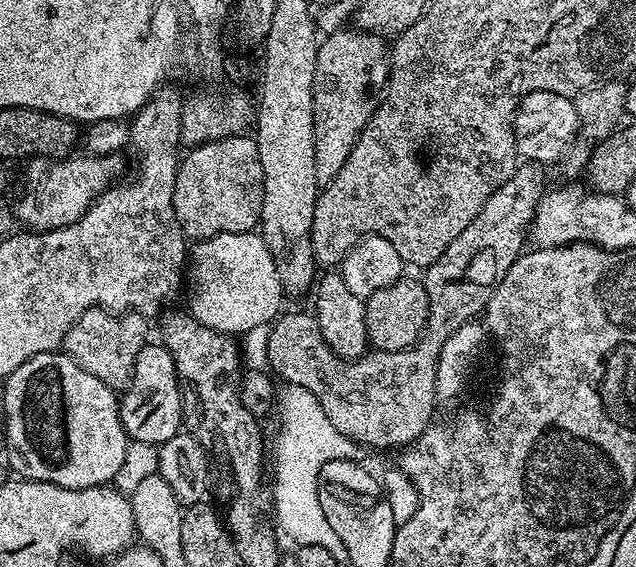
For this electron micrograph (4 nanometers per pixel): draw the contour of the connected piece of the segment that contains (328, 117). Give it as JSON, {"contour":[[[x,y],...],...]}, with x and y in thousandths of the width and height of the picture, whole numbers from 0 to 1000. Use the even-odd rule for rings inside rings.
{"contour":[[[527,53],[502,76],[498,120],[492,127],[492,212],[495,213],[495,280],[498,282],[498,317],[505,325],[520,321],[536,303],[536,289],[549,282],[549,268],[574,219],[586,205],[599,178],[597,160],[586,153],[607,146],[612,115],[612,81],[594,60],[580,60],[574,53]]]}

